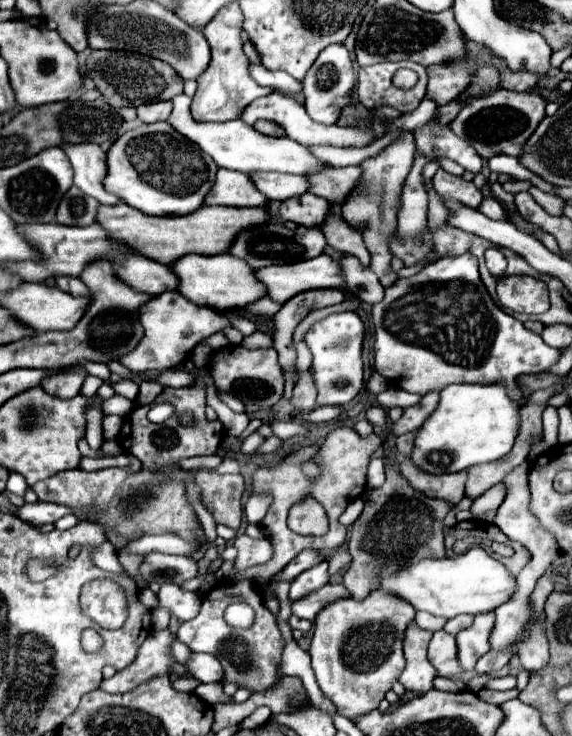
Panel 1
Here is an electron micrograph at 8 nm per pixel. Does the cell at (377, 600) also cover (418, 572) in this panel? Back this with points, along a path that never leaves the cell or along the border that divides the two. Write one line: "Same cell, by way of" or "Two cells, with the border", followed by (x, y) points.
Two cells, with the border (381, 588), (386, 592), (394, 593), (394, 596), (402, 597), (402, 600), (411, 604), (416, 611)

